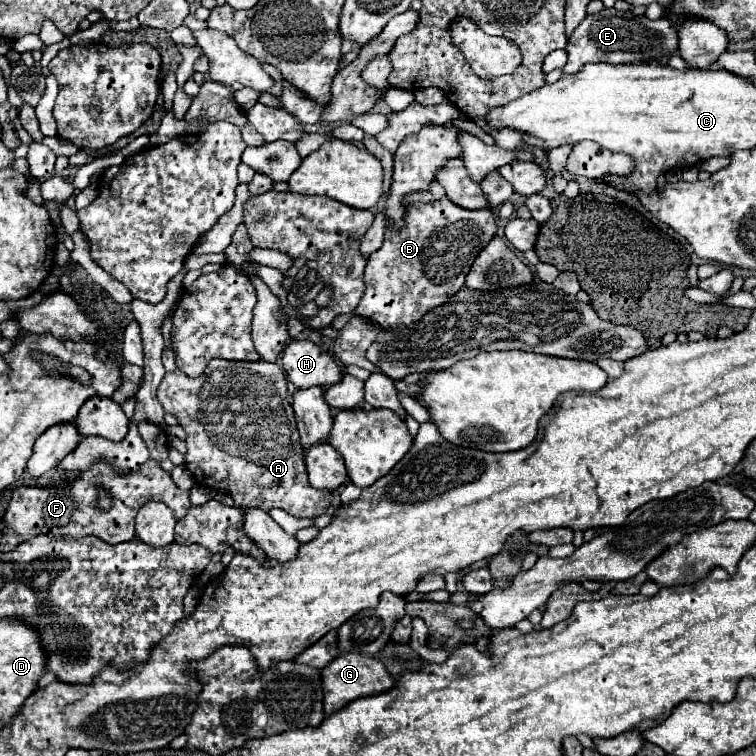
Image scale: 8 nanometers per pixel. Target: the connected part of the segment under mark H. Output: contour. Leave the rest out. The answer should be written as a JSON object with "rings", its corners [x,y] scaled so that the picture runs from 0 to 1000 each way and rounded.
{"rings":[[[384,450],[373,466],[373,487],[392,513],[434,513],[452,500],[442,474],[413,450]]]}

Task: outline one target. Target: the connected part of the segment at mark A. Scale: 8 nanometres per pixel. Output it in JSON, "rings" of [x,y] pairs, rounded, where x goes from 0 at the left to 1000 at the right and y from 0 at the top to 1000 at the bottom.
{"rings":[[[283,474],[275,484],[272,484],[272,492],[265,495],[262,500],[251,500],[246,495],[241,495],[241,489],[230,489],[230,492],[220,492],[217,503],[212,505],[209,511],[209,532],[214,534],[214,540],[220,545],[225,545],[228,550],[235,553],[235,561],[243,563],[243,569],[249,571],[249,579],[246,579],[246,587],[249,593],[257,593],[262,587],[262,598],[246,598],[243,601],[243,616],[254,624],[254,630],[259,632],[262,643],[272,643],[272,646],[280,646],[280,648],[288,648],[288,651],[302,651],[307,659],[310,659],[310,669],[317,672],[317,669],[341,669],[347,672],[349,677],[354,677],[357,672],[373,672],[378,675],[381,680],[392,683],[392,685],[415,685],[415,683],[423,683],[429,680],[429,675],[434,672],[437,667],[437,648],[415,648],[415,643],[410,643],[407,638],[407,624],[405,624],[405,616],[402,616],[402,606],[399,606],[399,587],[397,587],[397,574],[392,569],[392,556],[389,556],[389,545],[386,545],[386,537],[381,532],[381,511],[378,511],[378,500],[376,500],[376,492],[368,481],[357,481],[357,479],[310,479],[310,476],[294,476],[294,474]]]}

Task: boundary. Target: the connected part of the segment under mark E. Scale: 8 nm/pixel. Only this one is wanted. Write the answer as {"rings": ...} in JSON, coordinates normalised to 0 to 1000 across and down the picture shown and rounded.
{"rings":[[[799,11],[791,19],[775,21],[770,32],[751,50],[751,82],[743,90],[749,98],[759,98],[770,93],[770,87],[783,82],[804,82],[804,85],[844,85],[844,82],[865,82],[878,74],[894,71],[897,66],[897,45],[884,24],[857,26],[854,21],[839,21],[836,16],[817,16],[812,11]]]}

